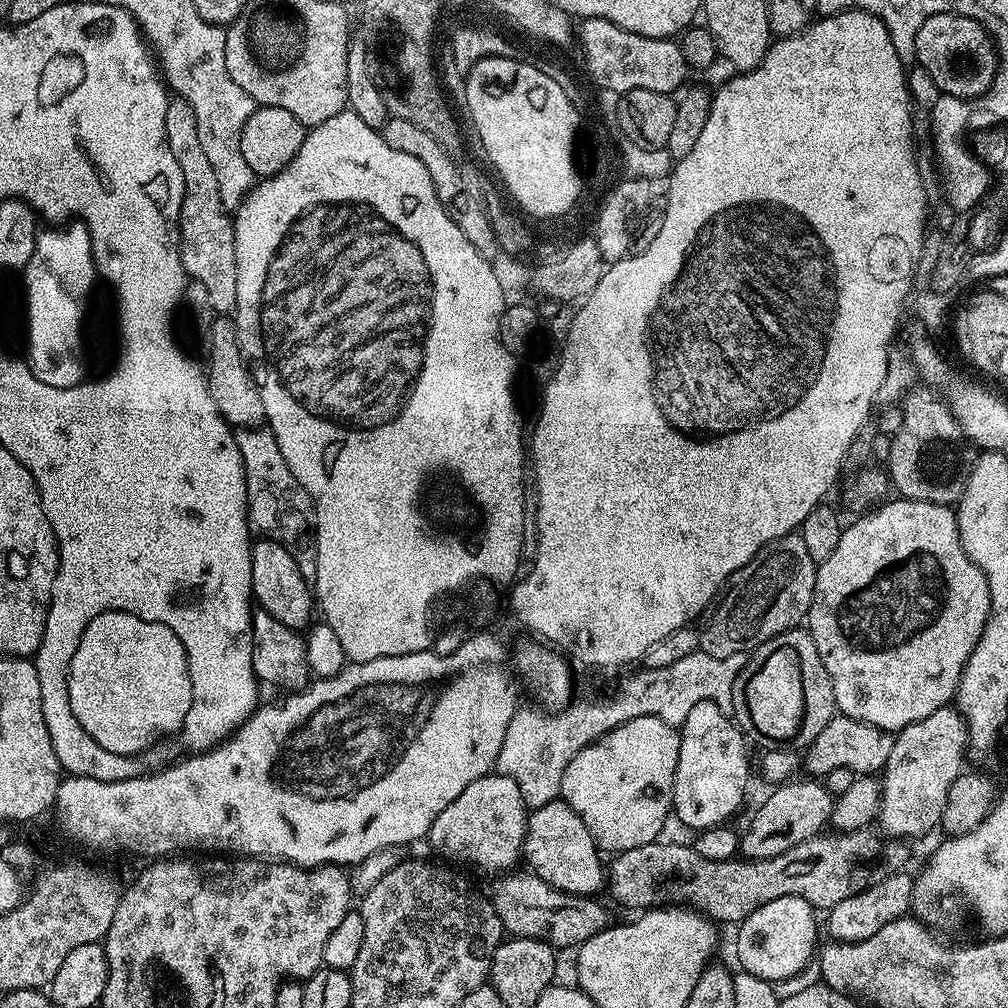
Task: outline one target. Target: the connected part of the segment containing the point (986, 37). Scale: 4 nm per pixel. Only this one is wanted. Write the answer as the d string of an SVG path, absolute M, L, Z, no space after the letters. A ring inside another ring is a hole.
M957 12L934 14L922 22L914 45L915 63L938 82L945 96L957 96L959 100L974 100L984 95L996 81L998 53L996 41L989 32L969 16L959 16Z

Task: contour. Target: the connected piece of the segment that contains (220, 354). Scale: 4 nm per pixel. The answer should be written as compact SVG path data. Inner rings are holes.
M224 314L217 315L212 325L207 328L206 336L208 336L206 379L218 410L233 426L251 428L259 425L264 420L262 394L260 387L256 384L256 379L252 377L243 352L240 351L240 342L236 339L235 319Z

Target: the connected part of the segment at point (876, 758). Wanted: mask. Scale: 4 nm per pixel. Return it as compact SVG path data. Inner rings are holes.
M837 714L832 717L830 722L826 722L826 726L822 726L822 734L818 734L818 738L814 738L803 753L803 771L812 778L822 778L826 774L830 774L830 770L838 770L839 768L848 768L851 772L857 774L879 773L886 766L886 758L890 758L893 739L894 736L891 731L873 724L867 724L861 720L855 720L843 714Z

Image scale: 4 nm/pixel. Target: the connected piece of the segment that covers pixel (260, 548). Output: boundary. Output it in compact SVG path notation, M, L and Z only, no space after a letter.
M260 538L252 545L252 595L255 603L263 611L268 612L282 626L304 630L313 623L314 596L306 585L306 577L302 574L300 563L294 558L292 549L277 540Z

